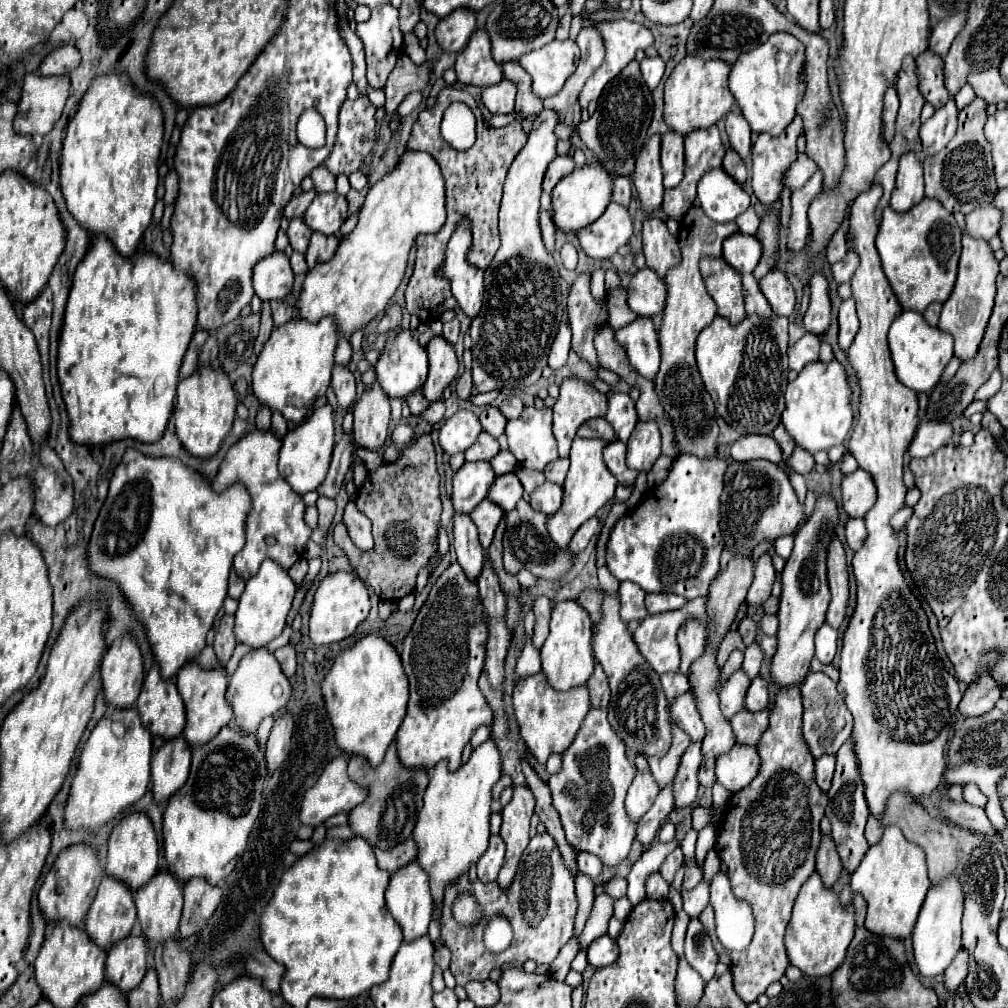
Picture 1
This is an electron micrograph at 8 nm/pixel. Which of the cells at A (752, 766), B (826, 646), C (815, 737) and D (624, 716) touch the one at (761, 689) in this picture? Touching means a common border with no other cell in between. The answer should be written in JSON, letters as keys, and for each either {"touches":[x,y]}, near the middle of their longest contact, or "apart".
{"A":"apart","B":"apart","C":"apart","D":"apart"}

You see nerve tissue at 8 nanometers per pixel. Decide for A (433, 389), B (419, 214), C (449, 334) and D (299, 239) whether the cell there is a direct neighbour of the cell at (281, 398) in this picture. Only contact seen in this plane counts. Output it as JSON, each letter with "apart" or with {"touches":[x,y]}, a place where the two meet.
{"A":"apart","B":{"touches":[320,320]},"C":"apart","D":"apart"}

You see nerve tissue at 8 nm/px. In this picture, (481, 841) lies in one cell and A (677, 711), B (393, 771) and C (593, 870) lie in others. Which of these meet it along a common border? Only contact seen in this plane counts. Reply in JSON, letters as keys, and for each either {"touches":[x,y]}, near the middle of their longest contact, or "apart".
{"A":"apart","B":{"touches":[422,803]},"C":"apart"}

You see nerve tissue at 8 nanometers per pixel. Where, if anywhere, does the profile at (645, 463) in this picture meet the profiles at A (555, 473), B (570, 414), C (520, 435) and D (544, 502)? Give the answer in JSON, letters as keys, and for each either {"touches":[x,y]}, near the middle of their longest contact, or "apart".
{"A":"apart","B":"apart","C":"apart","D":"apart"}

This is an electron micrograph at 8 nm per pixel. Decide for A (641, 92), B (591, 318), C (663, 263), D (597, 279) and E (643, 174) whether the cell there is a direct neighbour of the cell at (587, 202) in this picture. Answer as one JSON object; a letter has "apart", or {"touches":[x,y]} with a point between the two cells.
{"A":{"touches":[605,167]},"B":"apart","C":"apart","D":"apart","E":"apart"}

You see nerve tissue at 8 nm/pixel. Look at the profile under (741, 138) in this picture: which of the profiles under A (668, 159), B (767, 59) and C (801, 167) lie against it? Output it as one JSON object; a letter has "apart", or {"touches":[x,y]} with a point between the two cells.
{"A":"apart","B":{"touches":[744,117]},"C":"apart"}

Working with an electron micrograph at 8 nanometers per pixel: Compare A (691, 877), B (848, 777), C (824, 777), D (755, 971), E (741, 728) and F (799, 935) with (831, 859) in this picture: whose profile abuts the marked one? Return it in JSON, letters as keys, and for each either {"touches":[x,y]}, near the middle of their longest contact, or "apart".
{"A":"apart","B":{"touches":[837,851]},"C":"apart","D":{"touches":[815,854]},"E":"apart","F":{"touches":[823,881]}}

